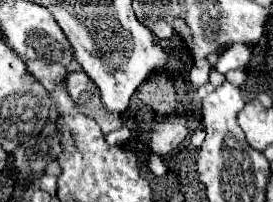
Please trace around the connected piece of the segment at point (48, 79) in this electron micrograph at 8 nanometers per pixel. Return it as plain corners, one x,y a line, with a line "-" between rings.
26,59
26,69
48,91
52,91
58,83
64,83
62,77
64,77
66,69
58,63
50,63
50,61
44,61
44,59

